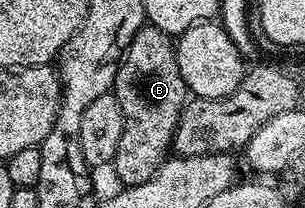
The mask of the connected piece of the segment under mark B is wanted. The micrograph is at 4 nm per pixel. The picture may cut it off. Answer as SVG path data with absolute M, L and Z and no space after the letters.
M145 23L124 51L116 70L114 93L124 119L114 163L124 186L141 184L154 175L169 155L178 118L190 96L178 70L173 37Z

